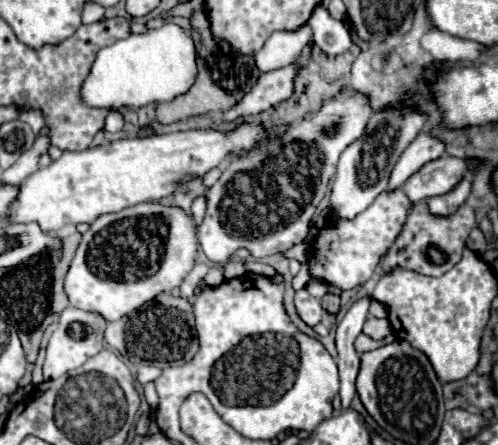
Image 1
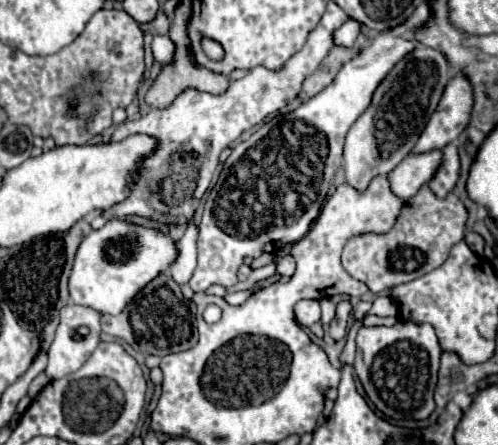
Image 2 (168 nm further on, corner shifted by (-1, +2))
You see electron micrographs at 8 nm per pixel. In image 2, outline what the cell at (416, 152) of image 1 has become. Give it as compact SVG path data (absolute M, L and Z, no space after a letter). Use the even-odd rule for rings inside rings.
M457 73L445 87L437 111L431 115L427 127L423 129L413 153L425 153L433 149L443 149L453 143L469 123L473 105L471 85L465 75Z

